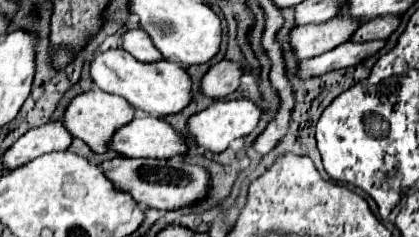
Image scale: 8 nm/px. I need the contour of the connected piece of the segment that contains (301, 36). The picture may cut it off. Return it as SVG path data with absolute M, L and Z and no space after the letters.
M334 17L320 25L294 27L288 35L294 57L298 61L304 61L322 55L340 43L346 43L350 39L350 33L354 33L354 25L360 25L360 21L338 21L338 17Z

